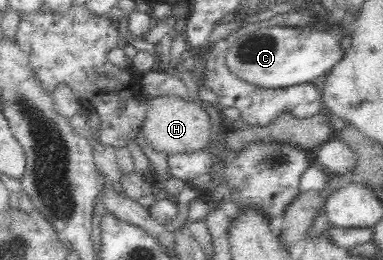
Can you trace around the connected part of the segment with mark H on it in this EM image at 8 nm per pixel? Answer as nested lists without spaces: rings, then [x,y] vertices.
[[[160,96],[150,99],[144,119],[146,142],[156,152],[166,153],[167,156],[203,150],[209,144],[212,134],[209,116],[201,104],[199,100],[190,102],[173,96]]]

